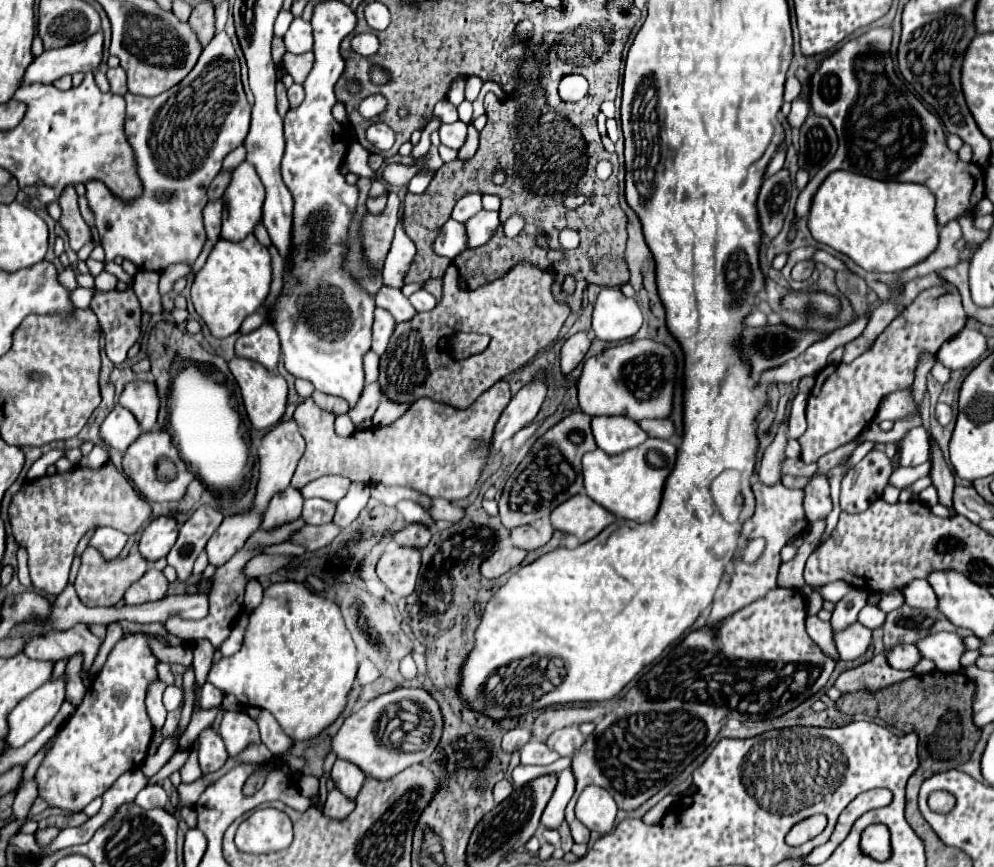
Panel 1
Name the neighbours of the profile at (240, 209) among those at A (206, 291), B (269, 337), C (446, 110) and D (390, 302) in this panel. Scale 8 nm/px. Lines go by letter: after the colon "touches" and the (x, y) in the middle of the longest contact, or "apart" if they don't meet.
A: touches (236, 240)
B: apart
C: apart
D: apart

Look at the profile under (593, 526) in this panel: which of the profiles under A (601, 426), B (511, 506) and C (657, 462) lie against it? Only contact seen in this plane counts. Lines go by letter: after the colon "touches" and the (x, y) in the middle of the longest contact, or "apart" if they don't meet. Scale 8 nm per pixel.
A: apart
B: touches (563, 502)
C: touches (600, 504)

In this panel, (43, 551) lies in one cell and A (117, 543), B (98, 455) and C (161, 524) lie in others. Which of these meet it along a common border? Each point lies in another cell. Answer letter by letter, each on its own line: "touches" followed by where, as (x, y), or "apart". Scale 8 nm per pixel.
A: touches (113, 528)
B: touches (91, 468)
C: touches (145, 524)

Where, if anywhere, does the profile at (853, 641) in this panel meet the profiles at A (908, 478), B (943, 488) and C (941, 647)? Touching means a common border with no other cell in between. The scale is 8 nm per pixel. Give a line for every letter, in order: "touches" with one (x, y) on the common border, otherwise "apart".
A: apart
B: apart
C: apart

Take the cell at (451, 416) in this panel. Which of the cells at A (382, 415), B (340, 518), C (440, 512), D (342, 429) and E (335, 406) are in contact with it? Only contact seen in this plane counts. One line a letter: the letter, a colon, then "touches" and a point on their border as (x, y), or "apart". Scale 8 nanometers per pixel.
A: touches (393, 420)
B: touches (361, 482)
C: touches (443, 498)
D: touches (339, 434)
E: touches (322, 408)

